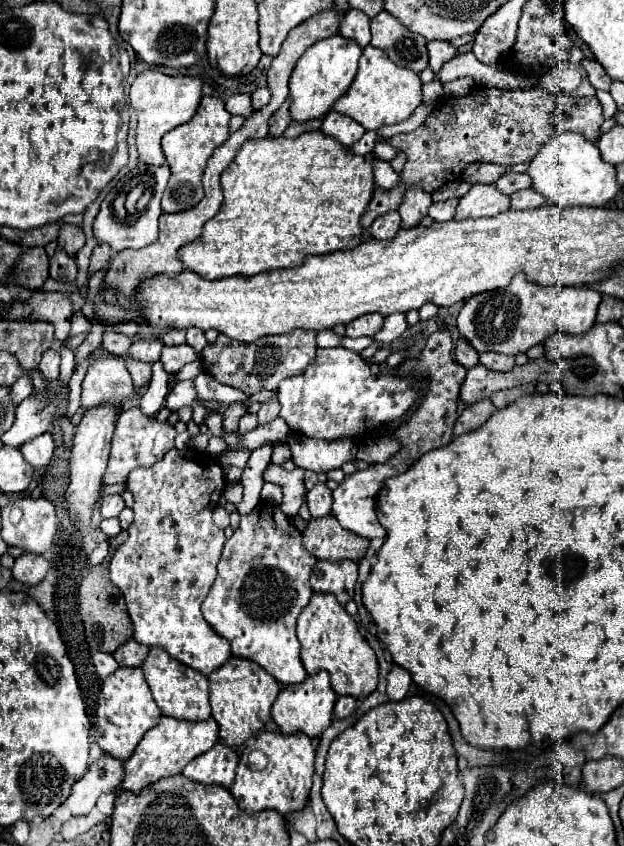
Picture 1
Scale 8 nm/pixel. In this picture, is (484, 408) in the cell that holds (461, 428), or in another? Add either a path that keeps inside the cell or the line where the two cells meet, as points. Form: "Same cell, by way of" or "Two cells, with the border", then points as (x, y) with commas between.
Same cell, by way of (475, 419)

